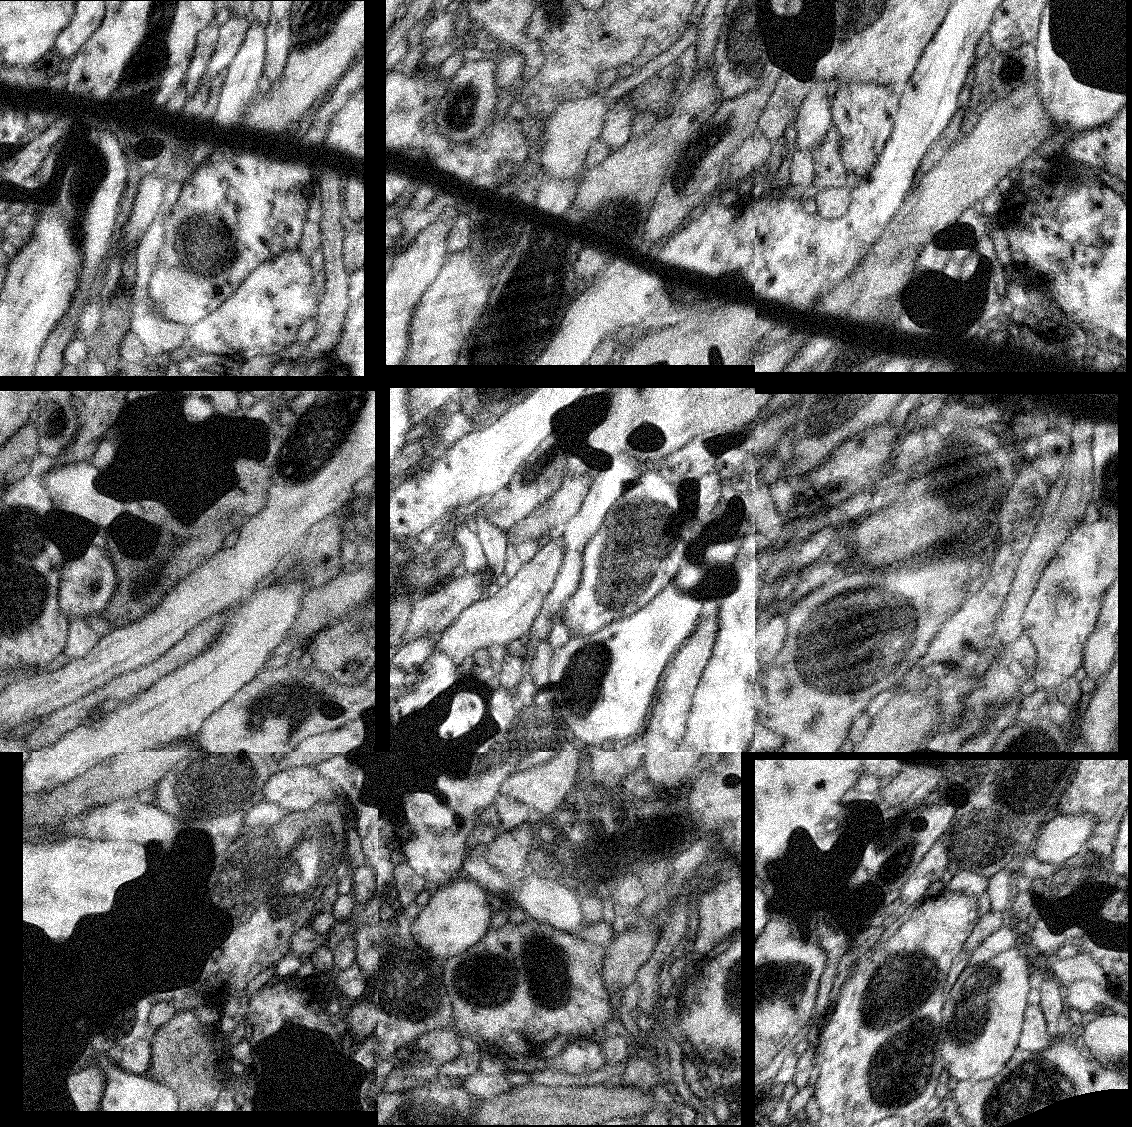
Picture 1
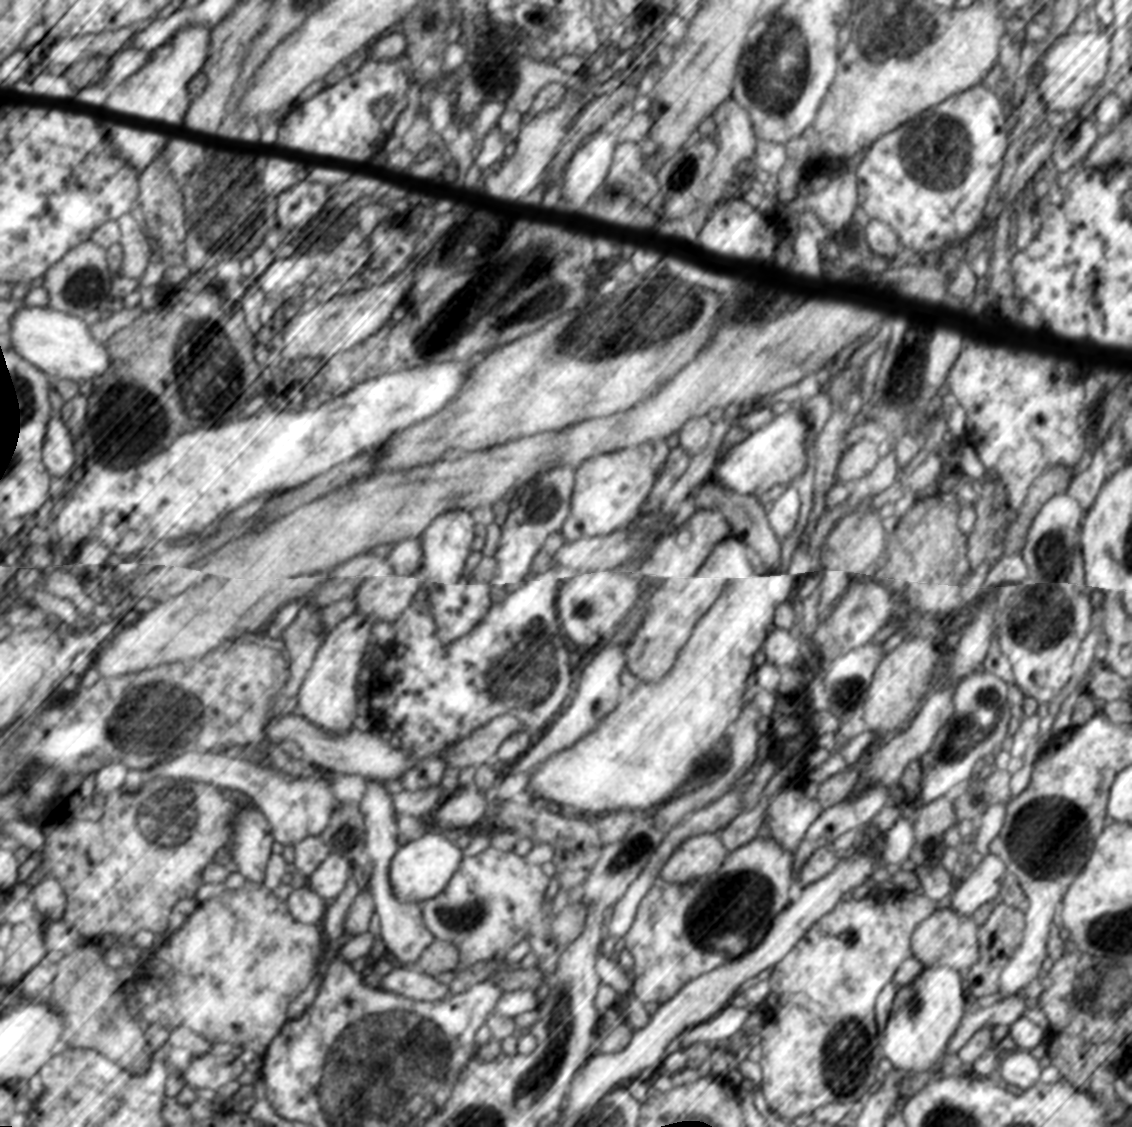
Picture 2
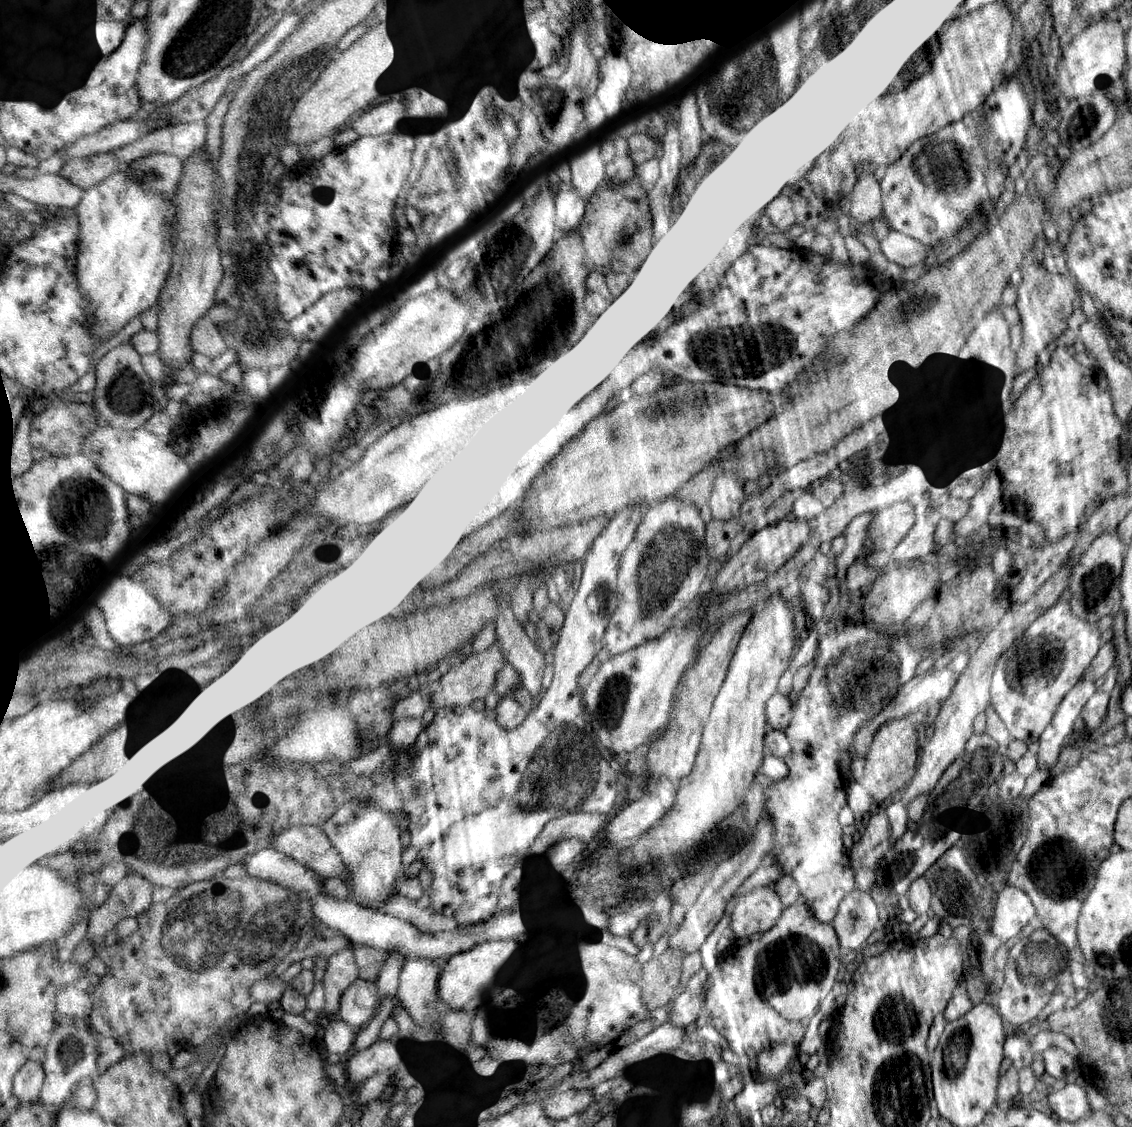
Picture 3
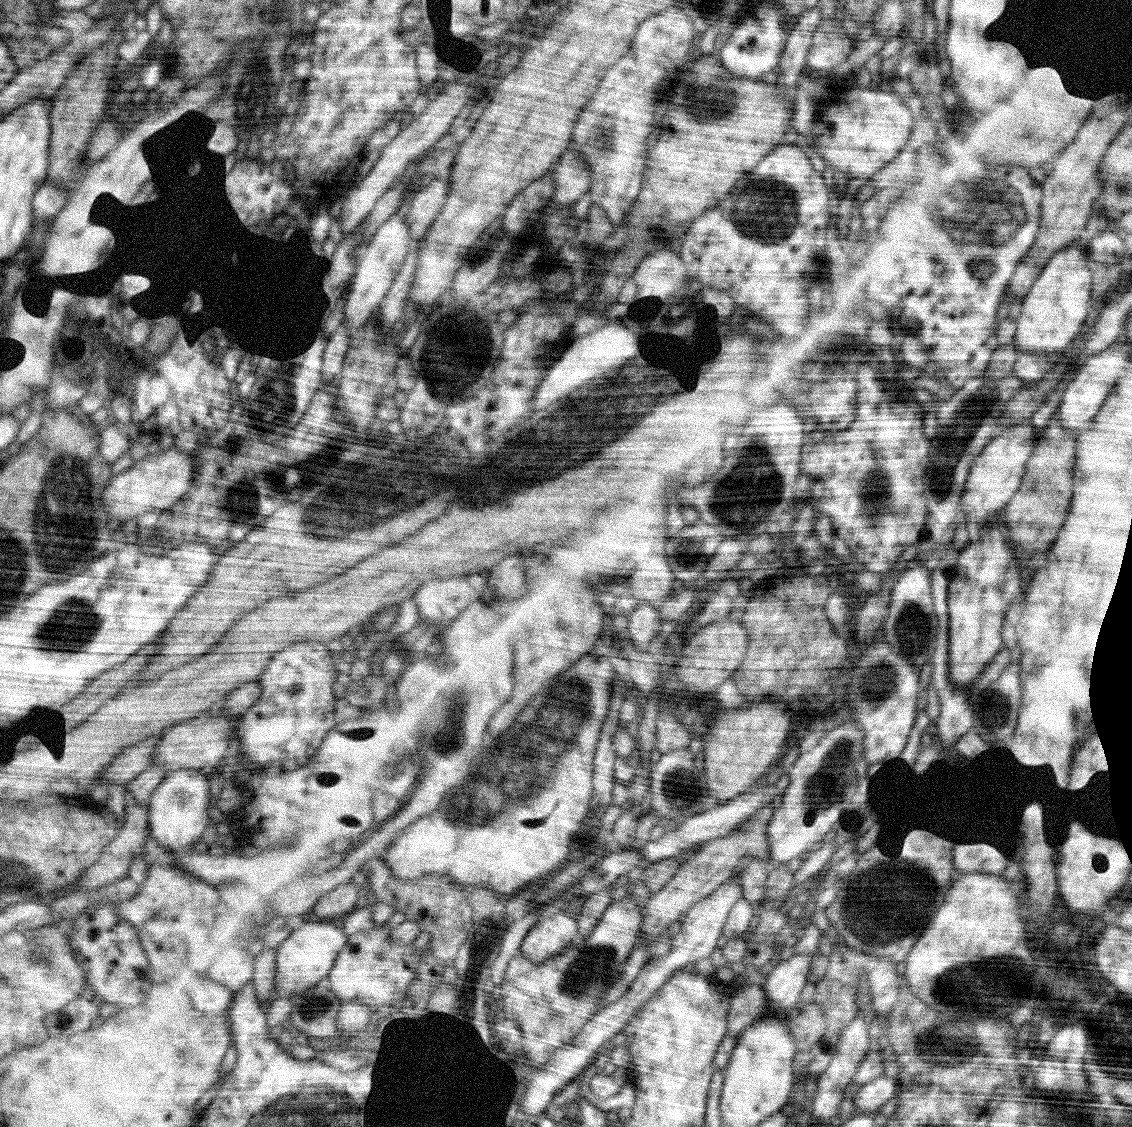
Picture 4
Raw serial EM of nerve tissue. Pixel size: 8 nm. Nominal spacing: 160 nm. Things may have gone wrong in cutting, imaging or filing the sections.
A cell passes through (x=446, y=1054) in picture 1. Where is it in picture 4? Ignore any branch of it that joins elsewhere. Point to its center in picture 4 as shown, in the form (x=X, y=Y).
(x=354, y=1017)

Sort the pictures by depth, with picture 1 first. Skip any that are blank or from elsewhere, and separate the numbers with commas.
1, 3, 2, 4

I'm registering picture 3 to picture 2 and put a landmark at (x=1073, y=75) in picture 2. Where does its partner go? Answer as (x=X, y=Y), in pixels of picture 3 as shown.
(x=1074, y=74)

